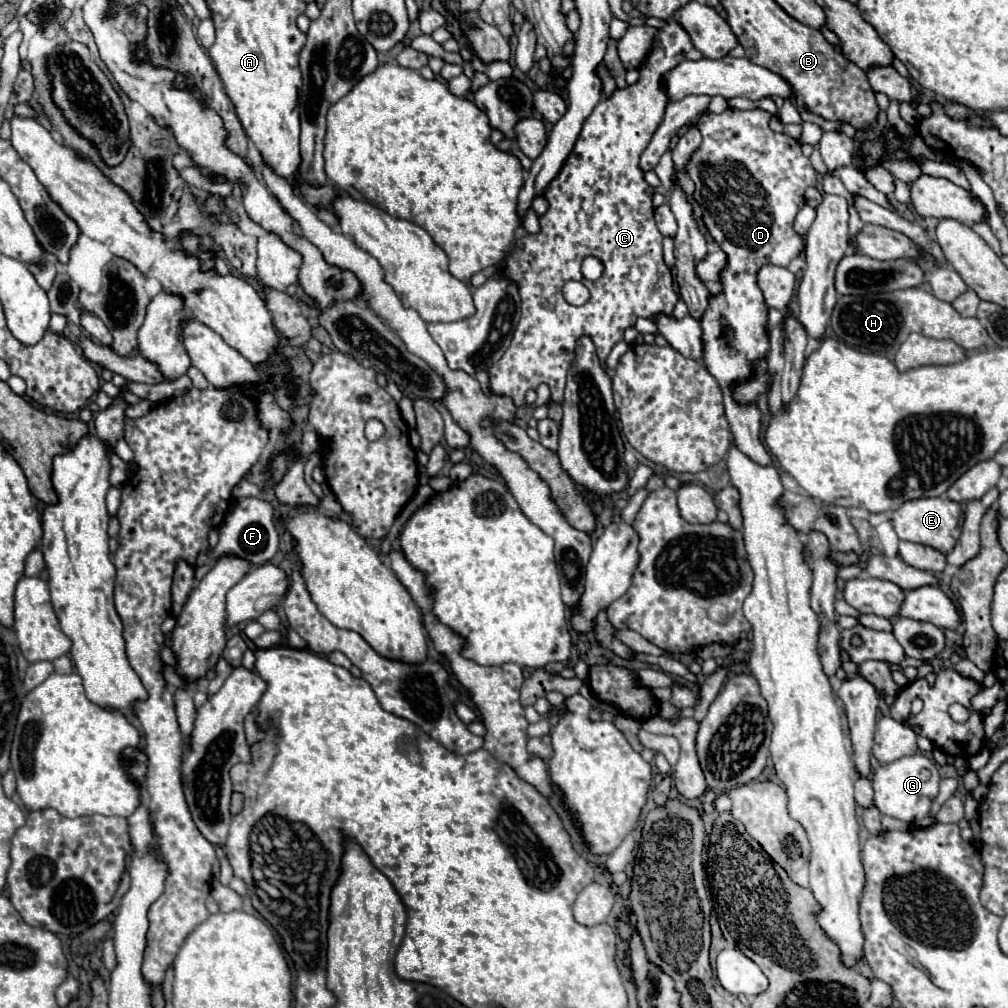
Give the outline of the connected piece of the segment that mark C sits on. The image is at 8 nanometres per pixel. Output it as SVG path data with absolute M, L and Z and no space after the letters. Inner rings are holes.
M676 20L664 24L662 30L656 32L652 50L648 52L644 64L638 68L640 78L636 84L626 86L622 90L612 92L612 96L602 98L594 112L586 118L582 132L574 144L572 154L568 156L560 174L550 182L544 198L548 200L548 212L540 218L538 234L524 234L514 242L512 252L506 258L506 276L512 278L522 296L522 318L514 332L512 344L504 352L504 356L490 366L490 386L494 394L510 396L516 406L524 406L524 394L530 388L538 388L538 384L548 384L554 402L562 402L566 372L574 360L576 340L582 334L592 336L598 356L604 364L610 348L622 340L624 330L634 326L636 318L652 318L658 312L672 314L678 296L674 292L674 280L670 268L662 258L662 234L654 222L654 206L652 196L654 188L646 184L644 172L638 166L638 158L652 140L656 128L664 118L664 108L668 104L668 96L664 92L664 84L660 84L660 76L670 72L680 64L680 60L698 60L702 54L694 48L688 32ZM584 256L596 256L604 264L604 274L596 282L584 280L580 274L580 262ZM568 280L578 280L588 286L590 300L584 306L570 306L562 298L562 286Z

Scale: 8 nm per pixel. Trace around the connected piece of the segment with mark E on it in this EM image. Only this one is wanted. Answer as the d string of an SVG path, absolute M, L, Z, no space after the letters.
M920 498L920 500L908 500L898 510L894 510L892 526L900 540L932 546L946 554L954 548L956 536L960 534L960 518L962 518L962 504L942 498Z

